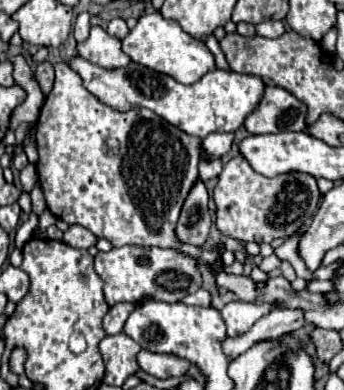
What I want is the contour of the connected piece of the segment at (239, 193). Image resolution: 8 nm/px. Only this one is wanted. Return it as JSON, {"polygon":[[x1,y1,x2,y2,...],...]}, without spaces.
{"polygon":[[236,155,224,165,212,197,216,203,216,227,222,235,242,243,272,243,278,237,290,237,306,225,318,211,322,195,312,175,290,173,270,179,256,173,242,155]]}

